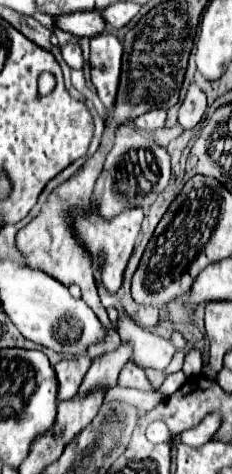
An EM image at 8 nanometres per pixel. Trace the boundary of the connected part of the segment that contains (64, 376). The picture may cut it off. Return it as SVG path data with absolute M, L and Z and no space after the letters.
M80 355L76 359L62 359L54 365L56 377L58 377L58 399L72 399L86 375L86 371L90 369L90 357L88 355Z

